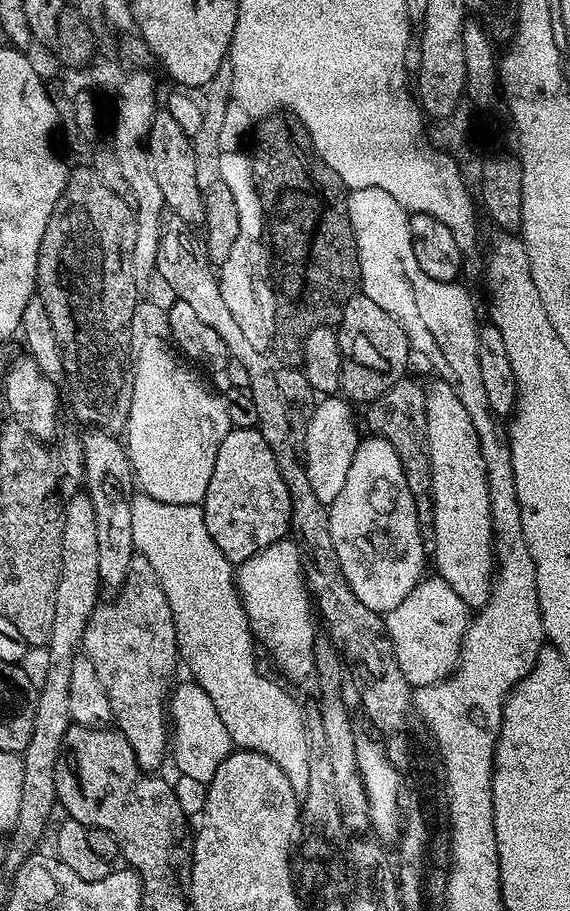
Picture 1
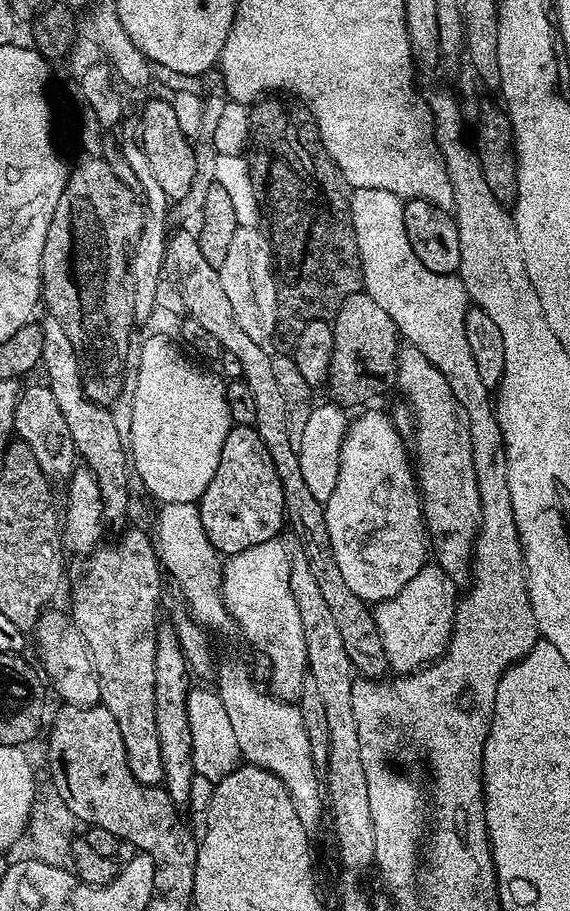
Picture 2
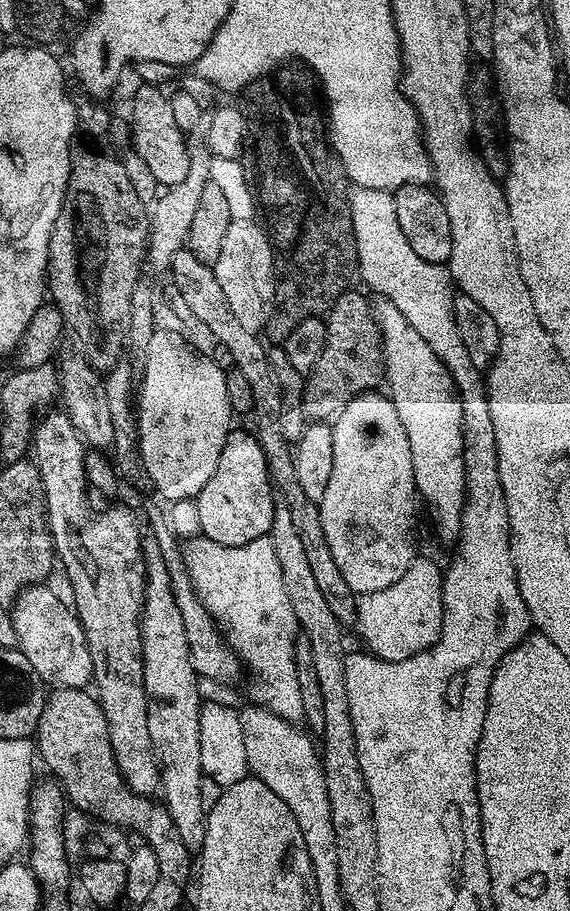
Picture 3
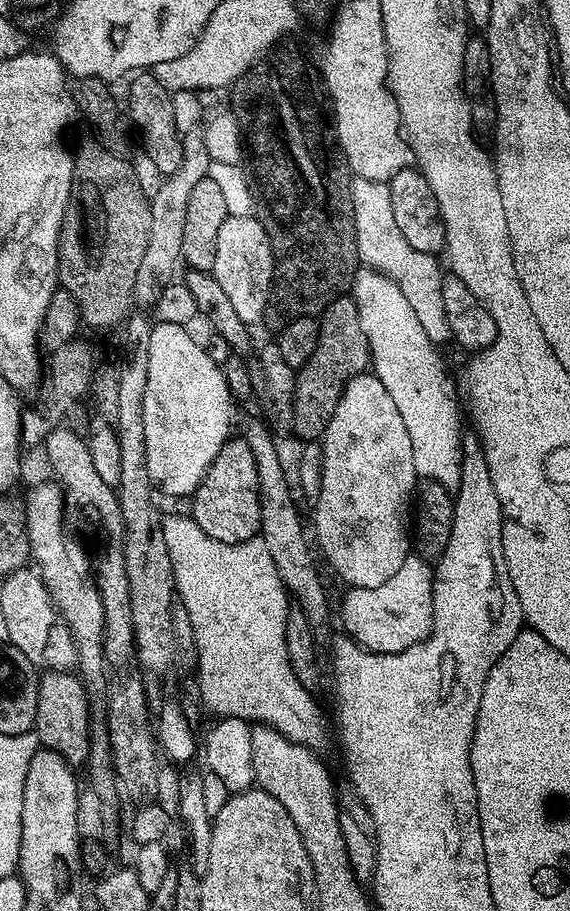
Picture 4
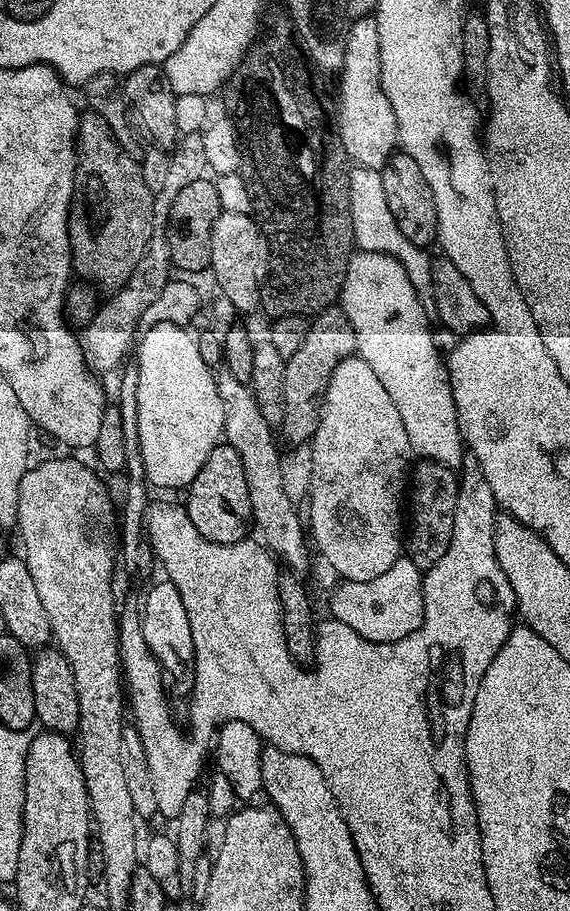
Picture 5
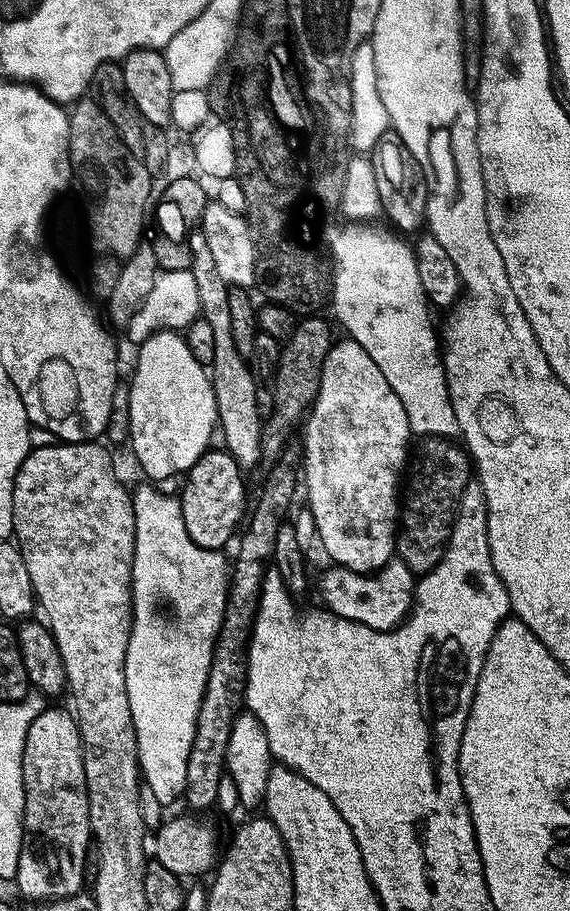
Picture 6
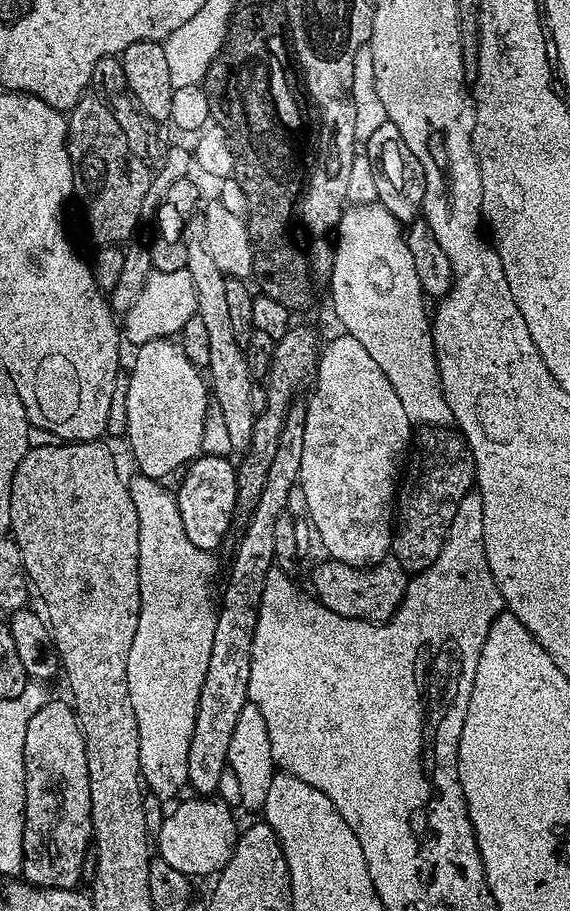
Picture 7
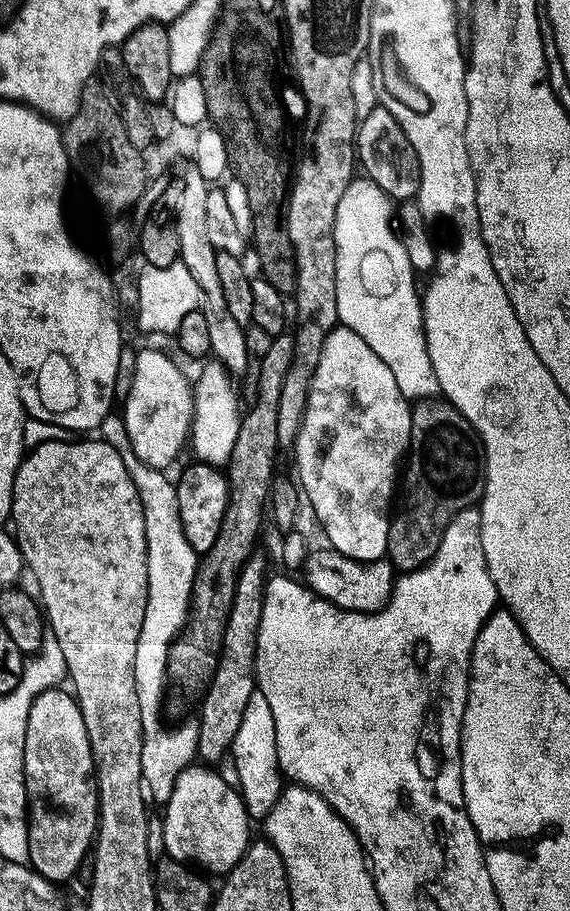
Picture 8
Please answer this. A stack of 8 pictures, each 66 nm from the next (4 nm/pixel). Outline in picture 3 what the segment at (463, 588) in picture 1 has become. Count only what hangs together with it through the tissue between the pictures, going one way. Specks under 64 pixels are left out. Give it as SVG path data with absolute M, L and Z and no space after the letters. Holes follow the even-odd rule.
M387 298L375 301L374 311L380 324L380 337L384 339L384 380L386 395L394 402L394 410L398 410L398 418L402 418L402 427L406 429L406 438L410 442L410 462L414 462L414 482L419 499L428 503L432 516L436 519L436 528L440 536L448 542L460 537L460 519L466 499L466 466L464 465L464 443L462 442L462 406L452 404L452 400L460 400L456 391L456 383L452 380L450 370L430 350L430 346L418 335L418 330L402 318L402 310L394 306Z

